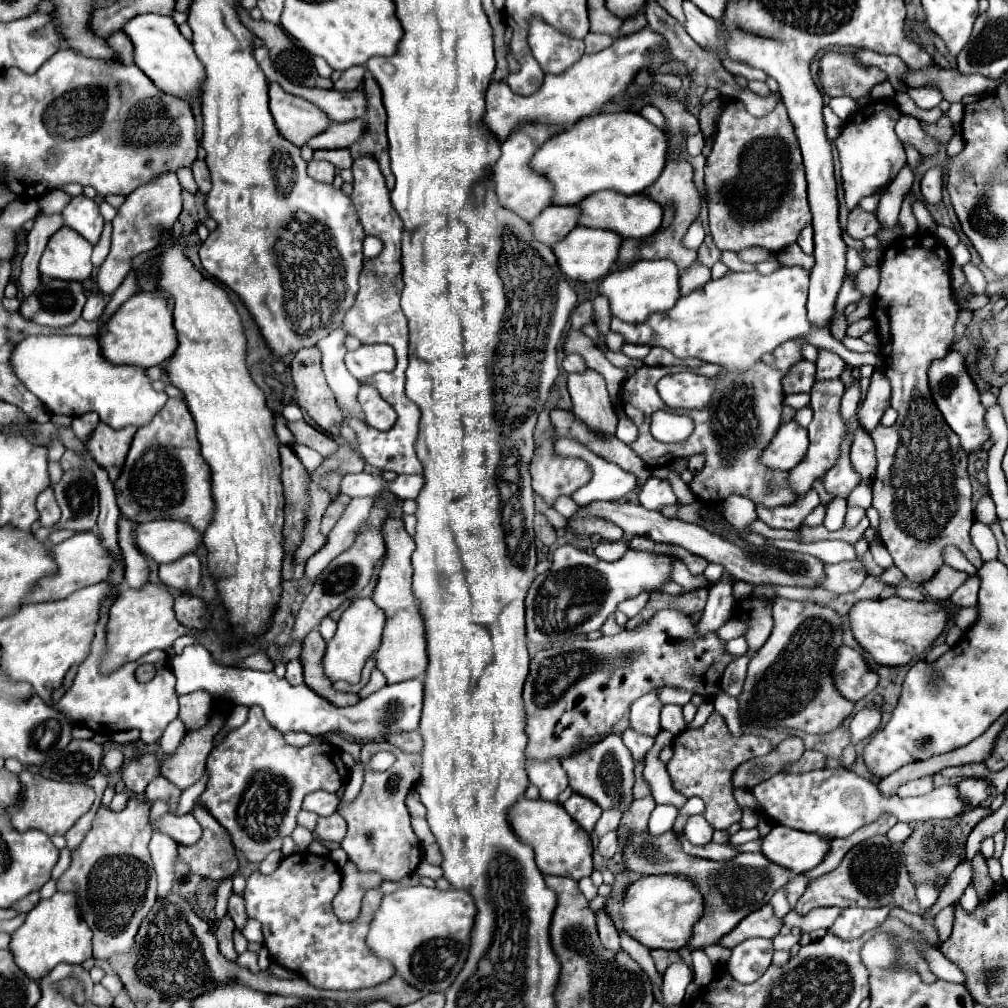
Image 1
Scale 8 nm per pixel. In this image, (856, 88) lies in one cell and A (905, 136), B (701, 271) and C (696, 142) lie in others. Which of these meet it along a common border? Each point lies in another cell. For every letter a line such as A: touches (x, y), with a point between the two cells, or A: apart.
A: apart
B: apart
C: apart

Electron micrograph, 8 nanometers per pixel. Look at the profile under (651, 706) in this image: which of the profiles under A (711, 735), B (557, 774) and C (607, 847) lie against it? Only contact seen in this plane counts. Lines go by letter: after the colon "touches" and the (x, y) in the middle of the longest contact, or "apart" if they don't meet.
A: apart
B: apart
C: apart

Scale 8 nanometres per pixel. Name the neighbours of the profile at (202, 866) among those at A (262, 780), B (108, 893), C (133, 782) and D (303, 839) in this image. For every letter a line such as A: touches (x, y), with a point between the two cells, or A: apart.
A: touches (219, 823)
B: apart
C: apart
D: apart

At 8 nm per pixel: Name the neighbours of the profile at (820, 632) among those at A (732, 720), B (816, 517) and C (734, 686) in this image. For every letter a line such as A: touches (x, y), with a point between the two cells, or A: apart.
A: touches (738, 713)
B: apart
C: touches (745, 677)

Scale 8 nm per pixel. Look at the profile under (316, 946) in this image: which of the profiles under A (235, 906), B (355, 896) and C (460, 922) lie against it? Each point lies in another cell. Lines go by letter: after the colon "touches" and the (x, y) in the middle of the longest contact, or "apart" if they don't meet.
A: touches (244, 907)
B: touches (361, 902)
C: touches (367, 944)

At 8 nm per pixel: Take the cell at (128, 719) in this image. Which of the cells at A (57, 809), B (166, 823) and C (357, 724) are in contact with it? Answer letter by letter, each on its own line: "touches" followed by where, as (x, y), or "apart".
A: apart
B: apart
C: touches (174, 676)

